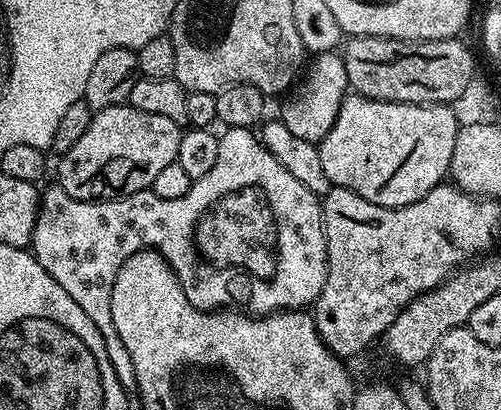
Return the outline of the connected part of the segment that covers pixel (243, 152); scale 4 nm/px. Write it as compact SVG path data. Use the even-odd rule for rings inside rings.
M232 126L223 129L218 140L218 155L216 156L216 164L212 164L212 172L208 172L208 176L193 179L190 183L190 191L184 196L180 196L180 200L160 200L160 196L156 196L153 189L148 189L135 194L127 194L121 198L81 202L67 196L61 188L53 189L47 194L45 191L40 198L39 222L37 229L34 230L32 253L39 264L46 269L48 276L52 276L52 280L56 280L56 284L60 284L60 288L64 288L64 292L68 292L68 296L72 296L72 300L76 300L76 304L80 304L80 308L84 308L88 320L92 320L92 324L96 324L96 328L108 348L108 358L112 360L114 371L118 379L124 384L133 383L134 369L132 368L132 360L126 355L126 349L120 340L120 332L116 332L116 324L112 324L110 297L112 296L114 277L118 275L118 270L137 250L153 248L161 252L170 261L174 275L180 280L180 284L184 288L184 296L188 296L188 300L198 310L213 311L215 308L225 307L222 306L225 302L239 302L242 305L239 307L249 308L255 315L262 316L277 308L309 307L317 302L322 294L322 285L326 283L326 237L324 236L322 204L319 195L304 188L304 184L300 184L300 180L296 180L296 176L292 176L292 172L288 172L288 168L284 168L284 164L280 164L280 160L276 160L276 156L266 147L261 137L253 129L245 126Z

